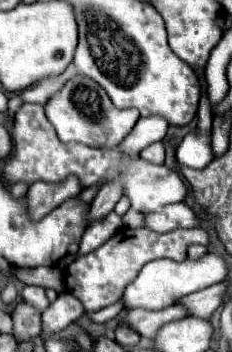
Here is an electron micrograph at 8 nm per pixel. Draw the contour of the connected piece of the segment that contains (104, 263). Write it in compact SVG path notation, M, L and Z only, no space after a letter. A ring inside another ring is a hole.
M124 227L116 231L104 245L96 251L78 257L66 269L65 284L68 293L82 301L86 311L98 311L120 299L124 285L134 281L140 269L154 259L184 261L190 245L208 245L208 233L204 229L176 229L168 233L152 233L148 229Z

